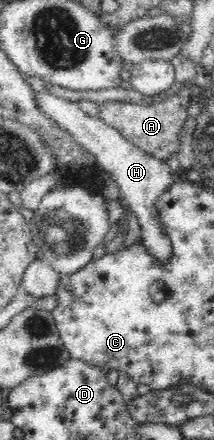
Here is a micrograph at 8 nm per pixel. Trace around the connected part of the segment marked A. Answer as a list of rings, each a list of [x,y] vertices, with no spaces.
[[[180,88],[180,96],[174,94],[168,97],[166,102],[158,104],[137,104],[128,101],[108,101],[98,105],[97,116],[104,120],[112,128],[116,128],[122,137],[129,140],[132,144],[147,152],[150,156],[155,156],[158,160],[166,162],[172,156],[180,152],[182,144],[182,132],[186,132],[186,122],[190,120],[188,108],[190,102],[184,100],[186,88]]]

